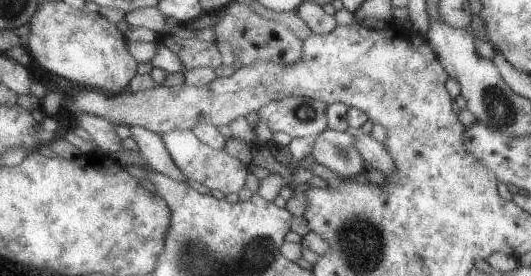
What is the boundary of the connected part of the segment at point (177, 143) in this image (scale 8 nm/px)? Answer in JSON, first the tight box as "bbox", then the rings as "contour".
{"bbox":[163,130,251,194],"contour":[[[174,130],[163,134],[176,163],[184,173],[192,179],[199,181],[210,189],[219,189],[224,194],[240,193],[248,183],[251,171],[243,159],[232,155],[228,150],[219,150],[205,142],[194,130]]]}

